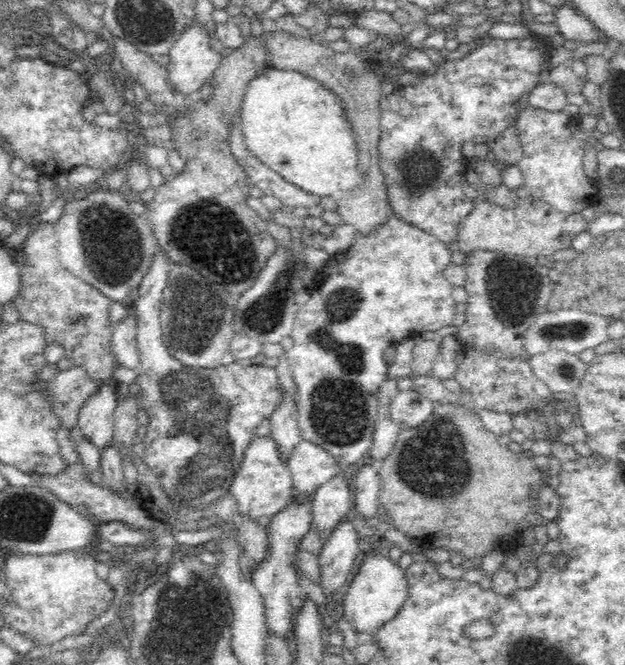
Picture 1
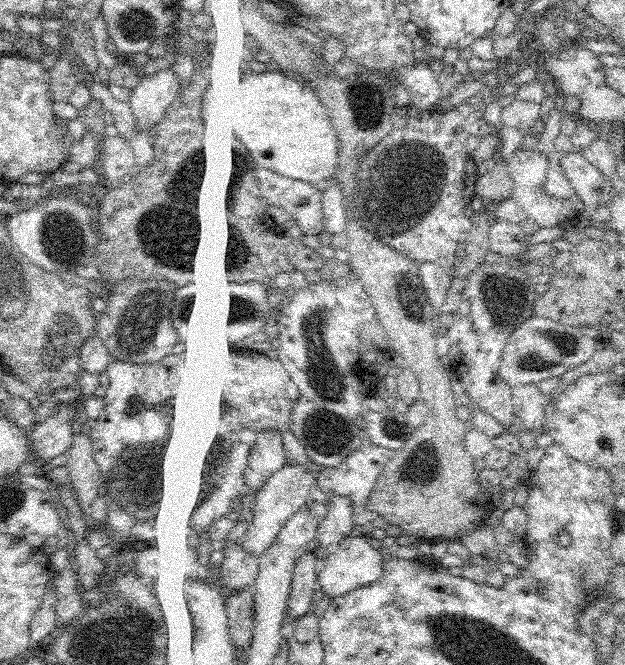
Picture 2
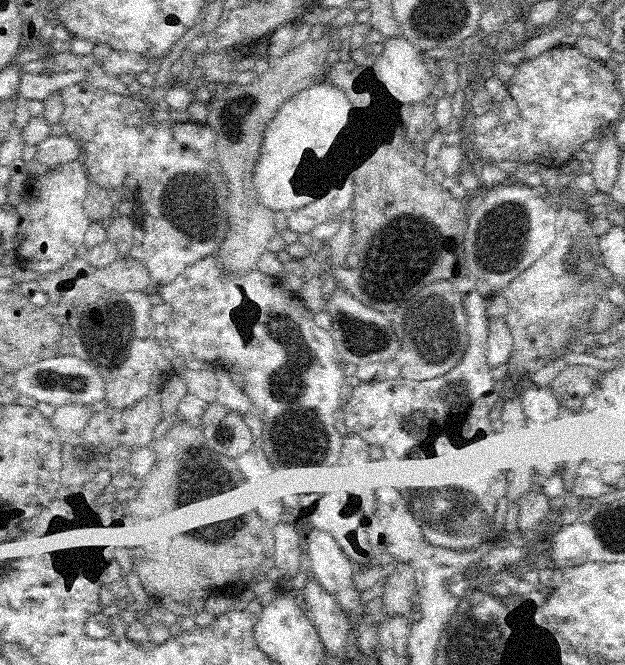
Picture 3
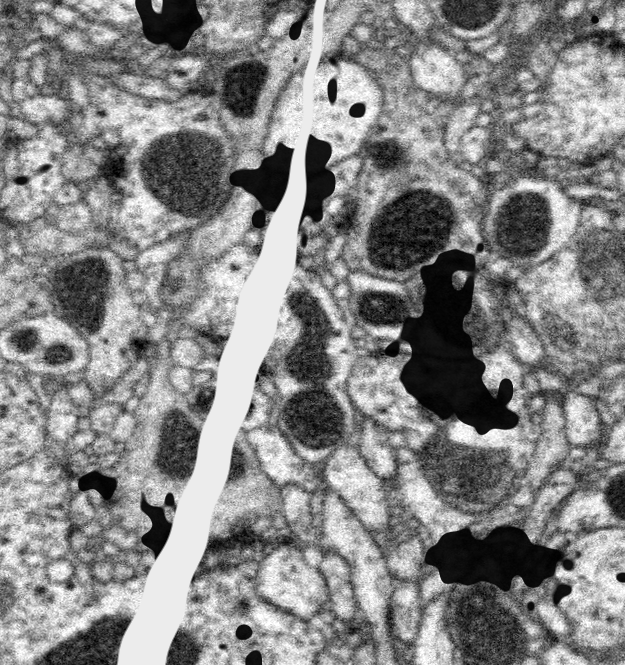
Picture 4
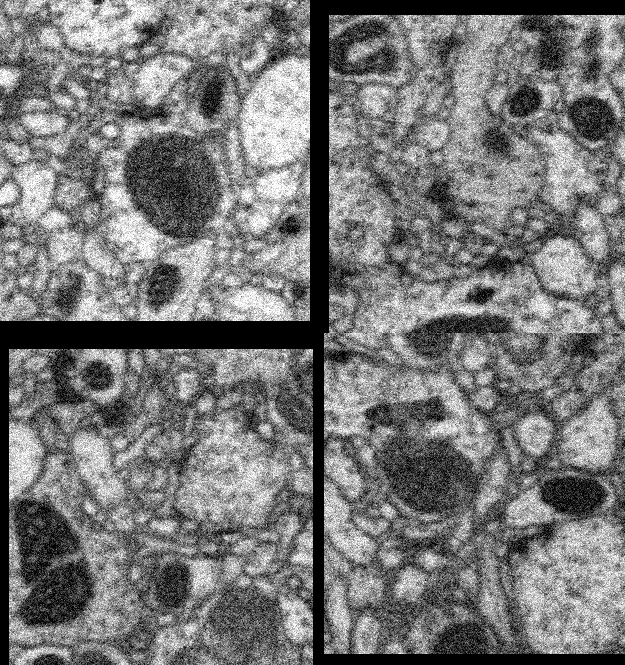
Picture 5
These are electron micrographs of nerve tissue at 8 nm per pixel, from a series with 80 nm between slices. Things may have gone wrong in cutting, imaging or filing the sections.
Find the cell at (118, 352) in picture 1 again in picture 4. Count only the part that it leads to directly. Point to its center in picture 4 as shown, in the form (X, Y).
(527, 348)

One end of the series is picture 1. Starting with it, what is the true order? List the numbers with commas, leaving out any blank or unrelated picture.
1, 3, 4, 2, 5

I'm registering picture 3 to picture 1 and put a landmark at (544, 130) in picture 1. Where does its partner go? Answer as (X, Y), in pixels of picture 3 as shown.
(58, 183)

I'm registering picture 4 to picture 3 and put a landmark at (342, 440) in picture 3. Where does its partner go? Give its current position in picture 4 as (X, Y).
(357, 414)

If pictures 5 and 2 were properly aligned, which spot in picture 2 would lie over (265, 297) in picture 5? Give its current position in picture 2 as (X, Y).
(308, 304)

